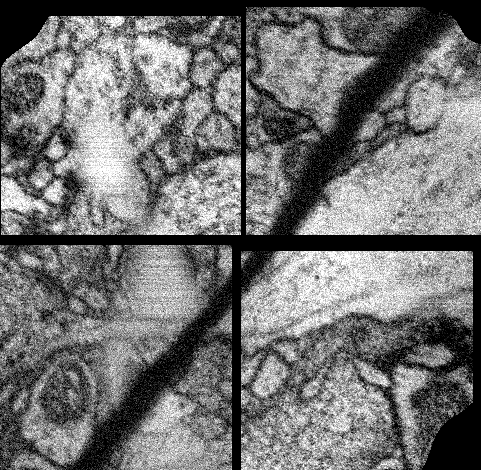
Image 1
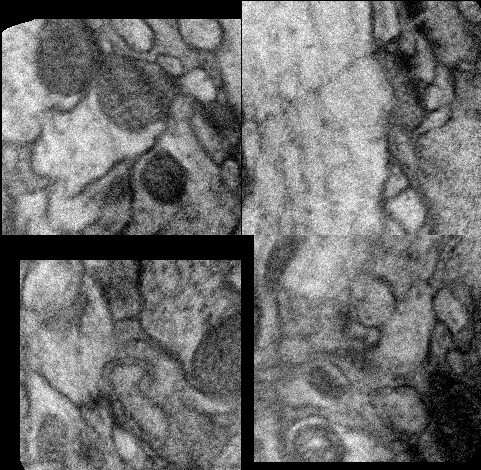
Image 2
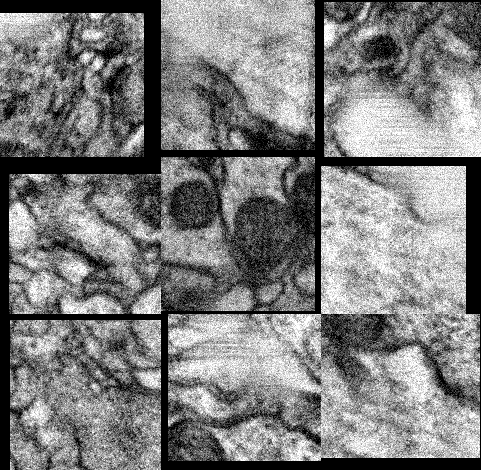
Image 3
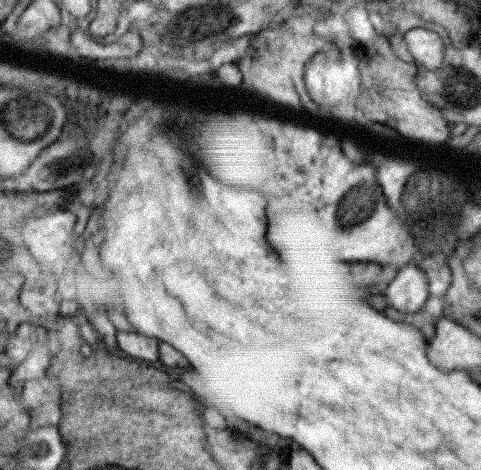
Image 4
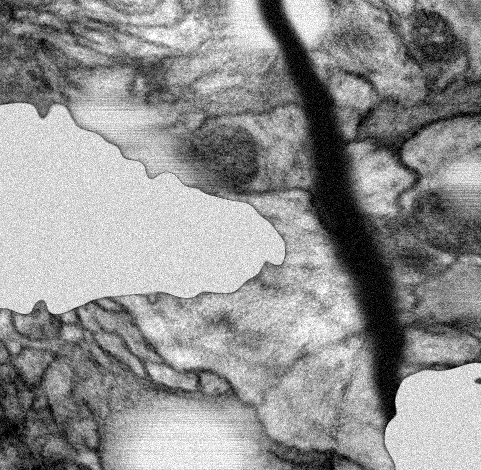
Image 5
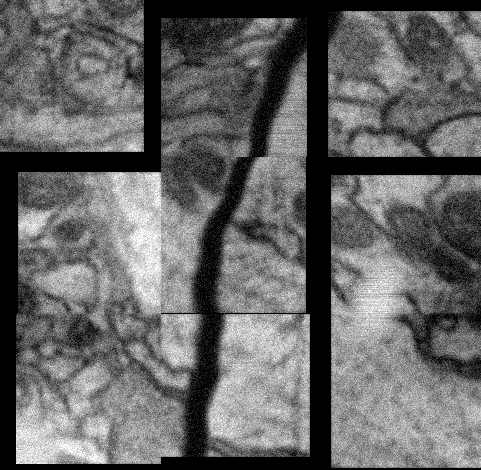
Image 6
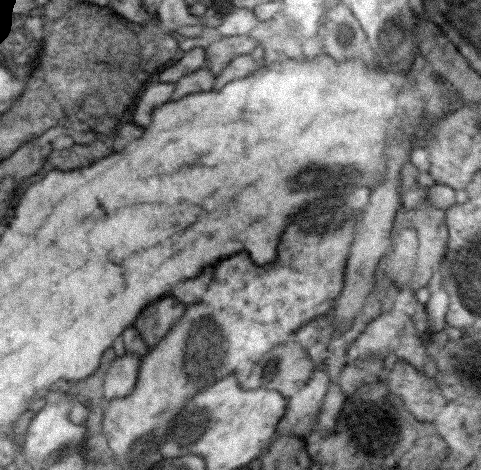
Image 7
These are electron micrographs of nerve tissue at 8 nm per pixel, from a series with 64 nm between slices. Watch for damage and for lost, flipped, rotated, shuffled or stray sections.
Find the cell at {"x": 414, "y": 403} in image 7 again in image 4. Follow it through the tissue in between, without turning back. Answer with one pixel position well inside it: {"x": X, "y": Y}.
{"x": 336, "y": 82}

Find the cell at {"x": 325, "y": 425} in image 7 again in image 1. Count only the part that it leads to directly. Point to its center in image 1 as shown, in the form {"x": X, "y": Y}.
{"x": 225, "y": 50}

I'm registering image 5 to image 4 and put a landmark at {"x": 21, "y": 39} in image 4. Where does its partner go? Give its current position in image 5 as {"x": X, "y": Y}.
{"x": 16, "y": 3}

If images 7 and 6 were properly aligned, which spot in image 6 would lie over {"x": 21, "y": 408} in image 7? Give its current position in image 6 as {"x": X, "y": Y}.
{"x": 453, "y": 378}

